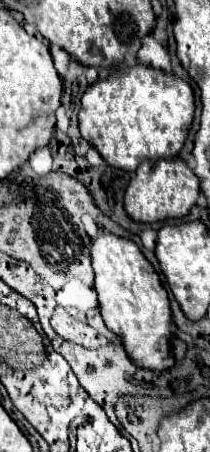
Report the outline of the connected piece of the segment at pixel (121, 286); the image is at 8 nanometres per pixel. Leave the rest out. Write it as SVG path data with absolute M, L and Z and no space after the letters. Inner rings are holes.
M101 230L91 246L95 292L99 296L99 310L107 328L121 338L123 348L131 362L139 368L153 370L155 374L169 370L175 364L171 354L171 308L169 296L163 288L159 274L149 260L141 254L135 242L113 236Z

